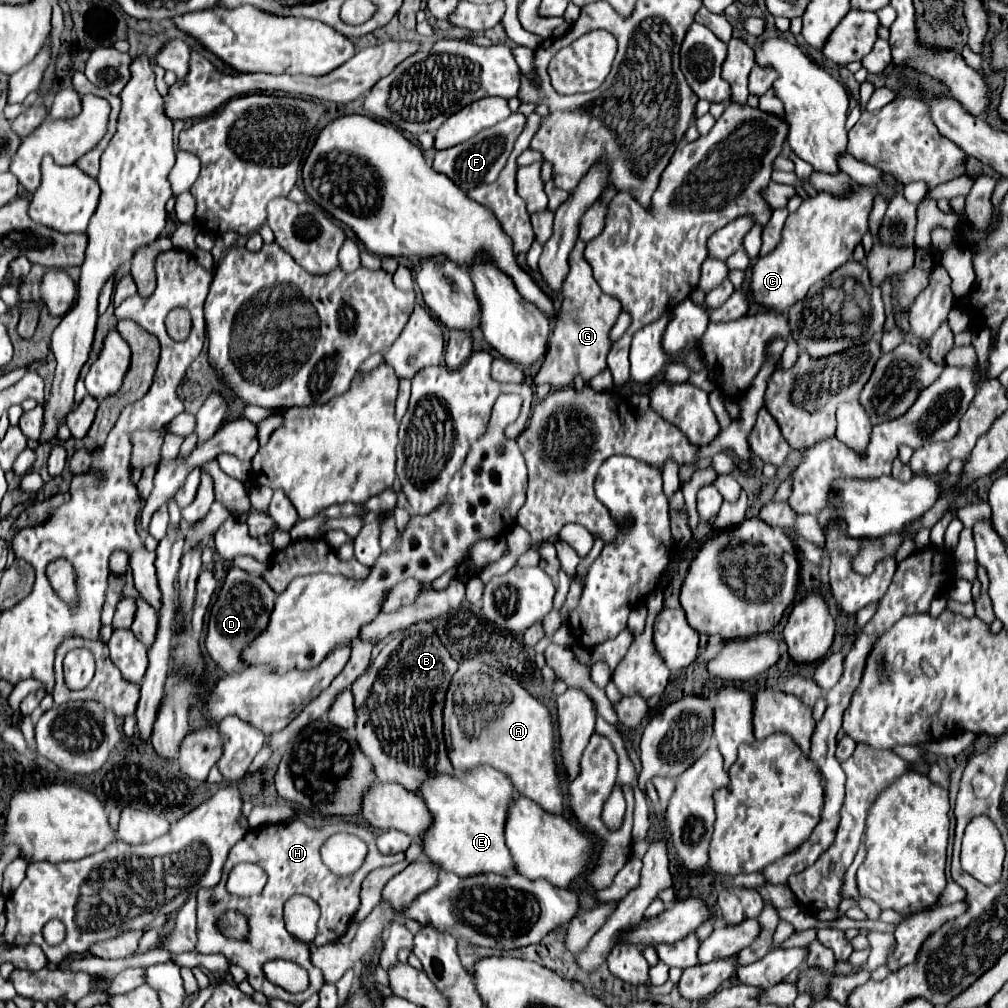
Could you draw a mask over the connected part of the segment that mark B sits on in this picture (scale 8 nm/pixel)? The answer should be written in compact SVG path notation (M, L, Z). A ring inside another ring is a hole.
M422 620L386 642L368 670L354 682L358 742L374 762L378 782L396 782L418 794L426 778L456 774L442 732L444 700L456 670L458 664L440 642L434 626Z

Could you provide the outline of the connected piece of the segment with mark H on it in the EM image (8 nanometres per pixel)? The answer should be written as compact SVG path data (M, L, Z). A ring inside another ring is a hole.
M288 820L288 822L278 822L278 824L268 824L268 826L258 826L254 830L250 830L250 834L246 834L246 838L242 838L242 842L238 842L222 868L222 880L214 890L198 890L196 900L198 900L198 944L196 944L196 952L200 954L224 954L228 960L232 960L232 964L242 966L248 972L248 982L262 994L266 994L266 998L280 998L288 1004L296 1004L300 1006L302 1002L306 1002L312 994L316 994L320 990L322 982L322 974L318 974L318 970L314 970L314 966L310 966L310 950L308 944L292 938L292 934L286 930L284 924L284 904L290 896L294 894L312 894L312 900L320 906L320 920L318 920L318 934L314 938L314 946L324 946L330 942L336 942L346 930L348 924L352 920L352 914L356 914L358 904L360 904L360 886L362 880L376 870L378 866L386 866L386 864L396 864L400 860L406 858L404 852L398 854L382 854L376 848L376 836L366 830L364 826L356 826L352 822L338 822L338 824L328 824L322 830L312 830L308 828L304 822L298 820ZM336 832L348 832L358 836L360 840L364 840L370 848L370 854L366 858L366 864L352 876L348 878L338 878L334 876L324 862L320 862L320 846ZM240 862L252 862L258 864L266 874L268 874L268 884L266 888L258 894L258 896L250 896L250 898L242 898L242 896L234 896L226 890L226 874ZM210 898L216 898L218 904L210 904ZM227 911L242 912L248 918L248 936L244 940L236 940L236 938L228 938L224 936L218 929L218 919ZM276 958L284 958L284 960L292 960L298 966L302 966L308 972L310 978L310 986L300 992L300 994L290 994L284 988L270 984L262 972L262 964L268 960L276 960Z

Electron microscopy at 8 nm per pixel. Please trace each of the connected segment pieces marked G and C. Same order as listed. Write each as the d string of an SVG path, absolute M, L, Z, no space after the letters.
M578 240L574 250L570 252L570 272L562 284L564 302L562 310L550 340L550 352L546 356L546 362L542 364L538 376L534 378L536 384L550 384L556 388L566 388L572 384L576 376L582 376L584 380L590 380L592 376L606 370L606 356L612 348L610 342L610 330L618 320L618 314L622 312L622 304L618 304L616 298L602 292L598 282L592 276L590 264L582 258L584 242Z
M856 186L850 198L834 198L832 194L816 194L802 202L802 206L786 218L782 240L776 250L760 256L752 266L750 294L752 300L764 308L784 314L790 306L804 300L810 286L824 280L836 268L852 260L854 246L868 232L868 214L878 190Z

